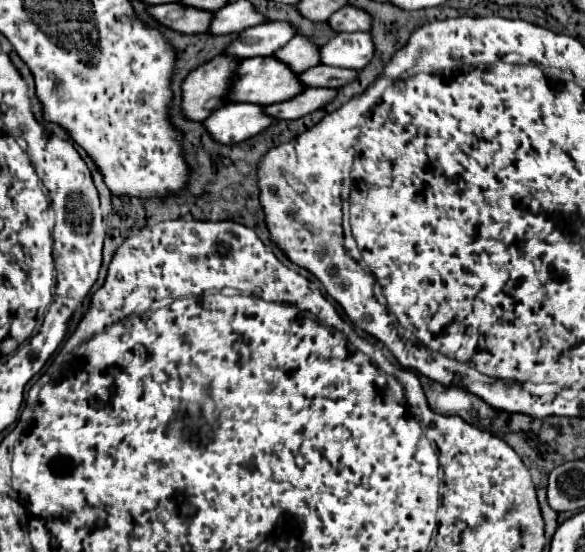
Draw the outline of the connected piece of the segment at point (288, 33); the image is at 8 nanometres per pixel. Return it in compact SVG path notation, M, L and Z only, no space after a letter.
M264 22L254 28L246 28L224 52L240 56L242 60L254 56L272 56L284 48L298 34L292 22Z

